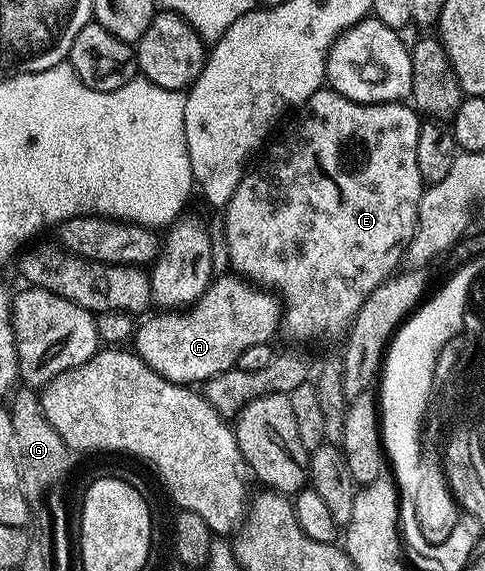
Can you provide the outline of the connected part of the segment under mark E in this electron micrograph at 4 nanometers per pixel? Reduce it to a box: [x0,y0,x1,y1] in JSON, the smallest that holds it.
[224,88,426,336]

